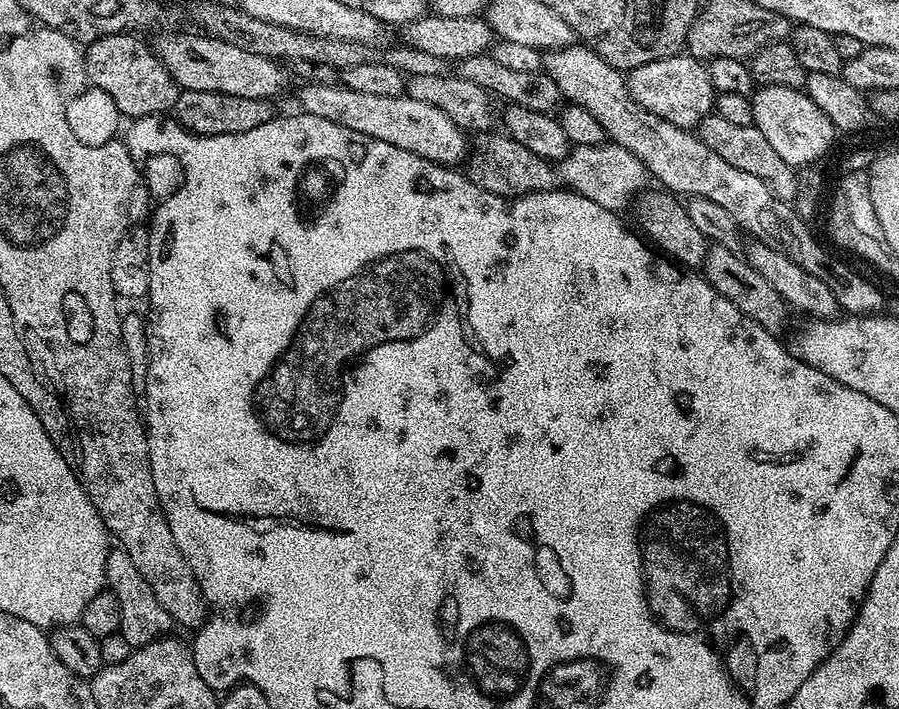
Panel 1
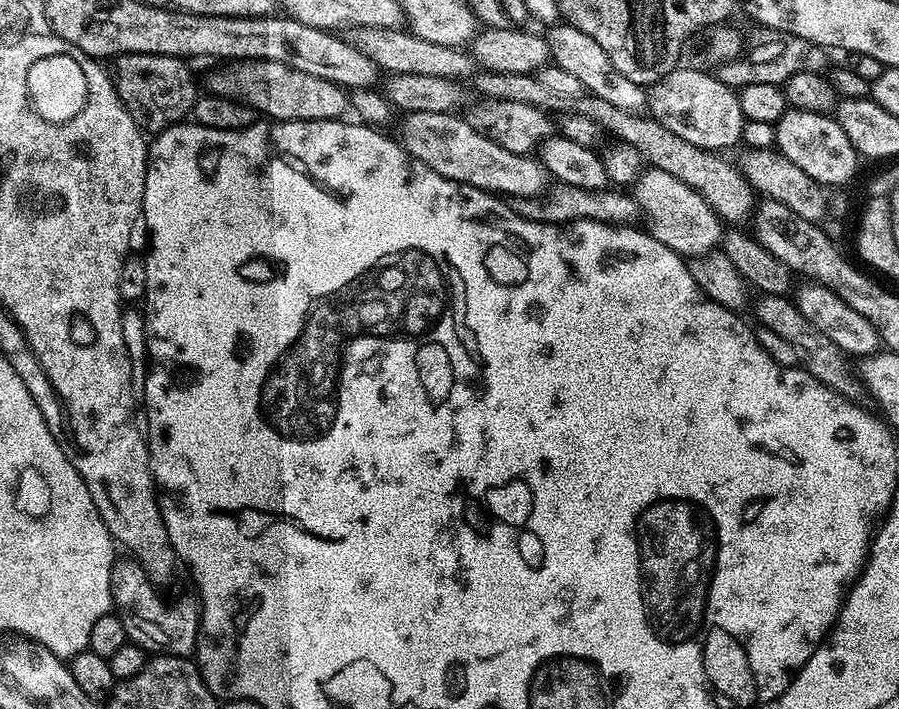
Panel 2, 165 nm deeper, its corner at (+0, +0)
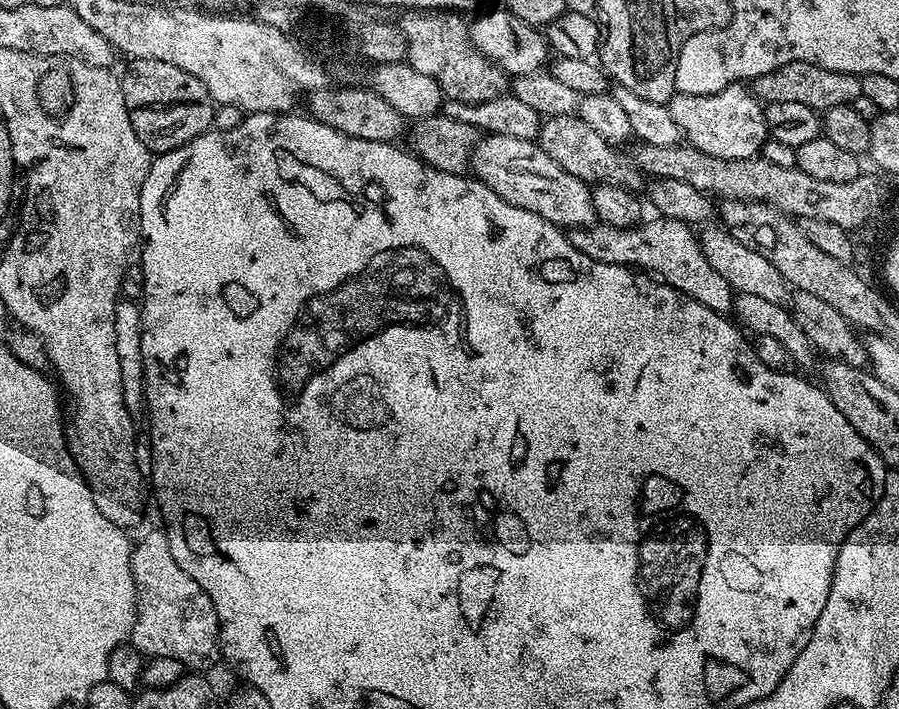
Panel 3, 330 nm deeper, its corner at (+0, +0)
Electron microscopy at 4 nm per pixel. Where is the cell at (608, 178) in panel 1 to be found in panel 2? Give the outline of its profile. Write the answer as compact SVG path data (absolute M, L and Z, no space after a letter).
M651 167L634 186L634 194L644 213L646 230L656 241L670 246L688 260L703 259L712 254L723 241L724 226L720 218L700 194L675 176Z

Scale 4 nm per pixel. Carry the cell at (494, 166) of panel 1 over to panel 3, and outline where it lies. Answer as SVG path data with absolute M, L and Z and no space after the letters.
M645 219L635 228L619 228L597 222L587 228L569 228L566 235L578 251L598 262L643 270L682 294L702 302L702 306L710 310L721 314L731 313L734 291L726 279L710 266L693 225L684 224L681 220L655 219Z

